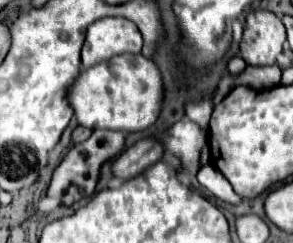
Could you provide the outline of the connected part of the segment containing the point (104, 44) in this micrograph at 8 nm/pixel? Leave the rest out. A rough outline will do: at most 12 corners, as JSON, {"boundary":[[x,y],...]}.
{"boundary":[[124,17],[86,31],[82,63],[140,53],[142,35]]}

